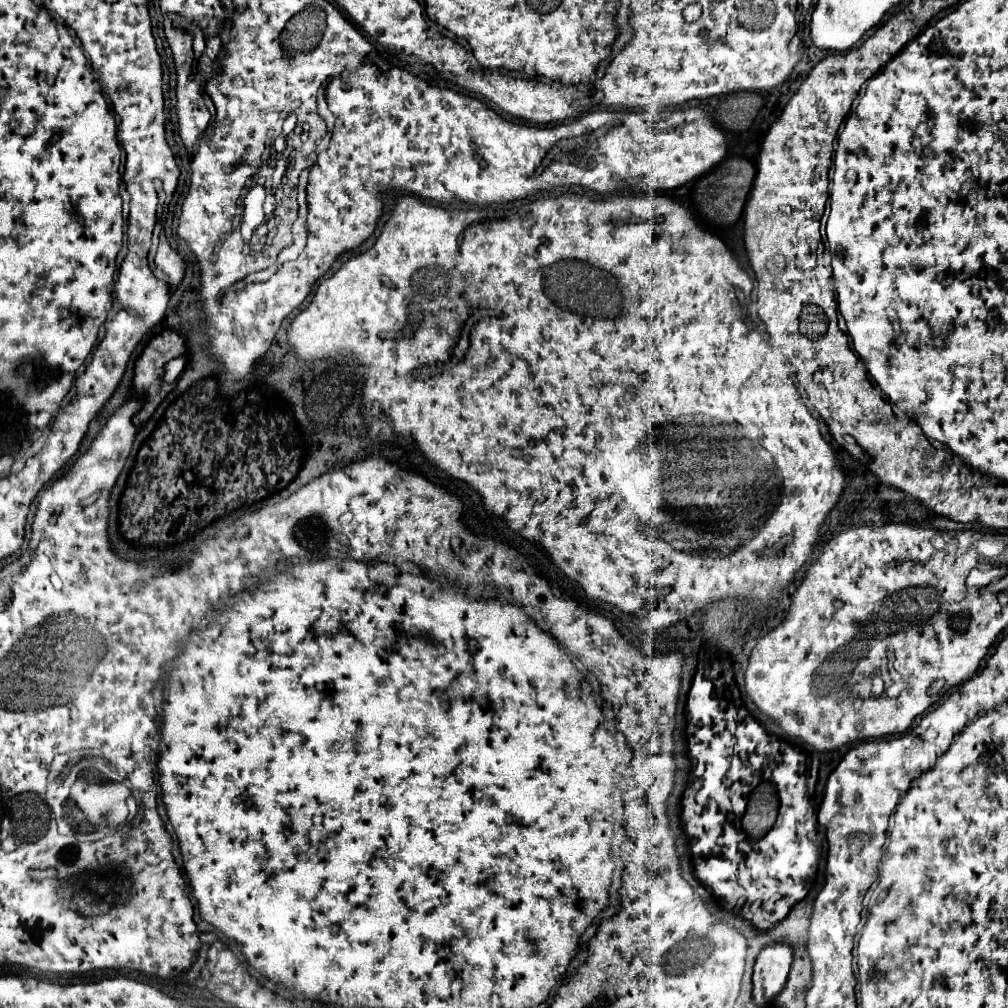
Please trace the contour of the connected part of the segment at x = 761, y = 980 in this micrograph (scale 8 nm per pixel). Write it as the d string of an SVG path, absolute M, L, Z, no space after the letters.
M788 942L768 944L754 964L754 1002L770 1002L786 984L792 966L792 946Z

